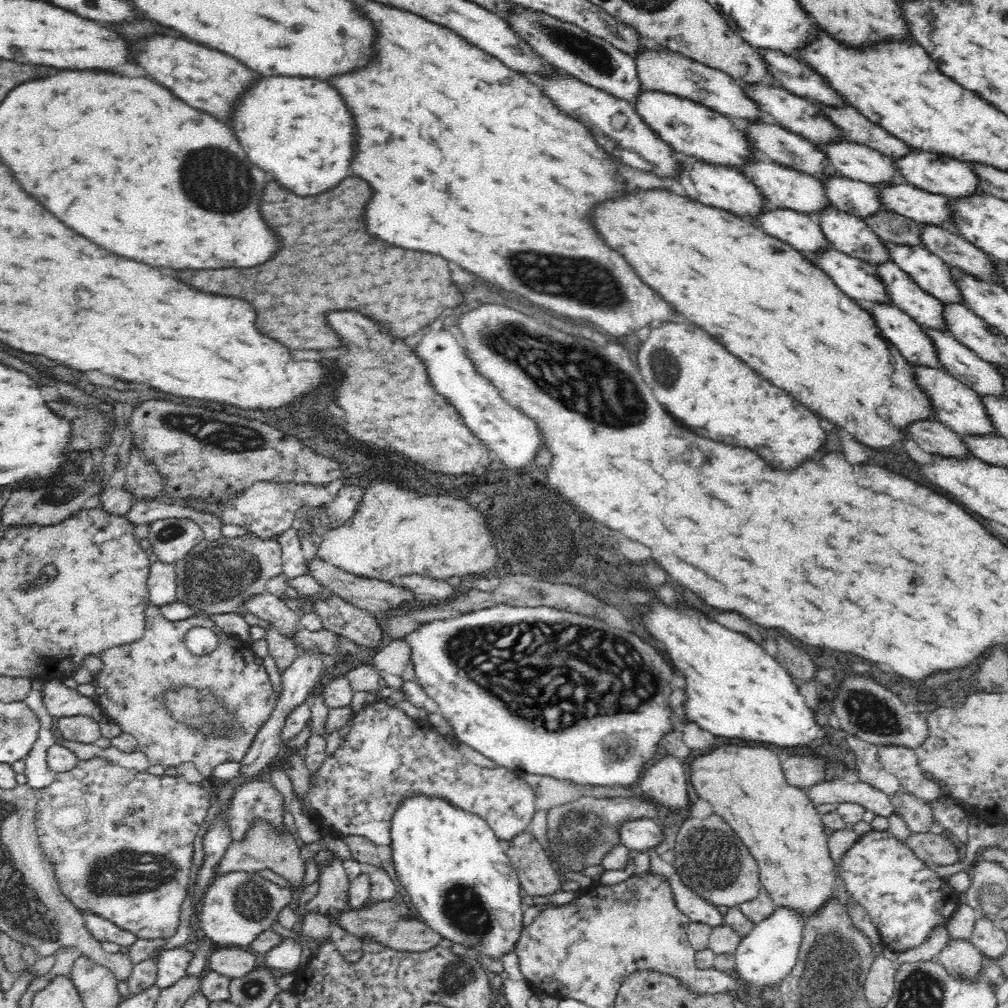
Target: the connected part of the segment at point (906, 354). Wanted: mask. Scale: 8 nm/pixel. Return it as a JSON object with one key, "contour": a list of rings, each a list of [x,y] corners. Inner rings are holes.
{"contour":[[[859,302],[868,311],[874,327],[895,350],[909,362],[938,366],[930,339],[920,331],[918,323],[901,308],[889,302]]]}

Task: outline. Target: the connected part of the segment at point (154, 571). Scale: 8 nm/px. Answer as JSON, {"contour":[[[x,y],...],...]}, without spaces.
{"contour":[[[156,561],[150,564],[147,588],[149,602],[160,607],[177,600],[178,578],[175,563]]]}

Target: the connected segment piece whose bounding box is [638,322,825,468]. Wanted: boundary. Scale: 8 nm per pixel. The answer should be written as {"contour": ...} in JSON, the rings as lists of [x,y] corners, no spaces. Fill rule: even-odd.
{"contour":[[[662,322],[660,326],[649,329],[648,337],[641,342],[638,350],[640,376],[652,388],[658,402],[664,404],[664,408],[680,418],[684,424],[694,428],[706,428],[708,436],[714,440],[754,448],[756,452],[772,460],[772,464],[782,464],[782,468],[792,468],[804,458],[814,456],[822,442],[825,442],[824,430],[820,430],[818,420],[806,406],[802,406],[799,400],[786,394],[782,388],[772,386],[766,378],[748,368],[738,356],[732,356],[706,332],[696,330],[694,324]]]}

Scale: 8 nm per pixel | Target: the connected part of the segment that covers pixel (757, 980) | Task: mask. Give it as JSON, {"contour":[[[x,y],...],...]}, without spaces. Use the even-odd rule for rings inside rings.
{"contour":[[[780,904],[766,918],[754,923],[748,936],[742,938],[734,952],[736,974],[746,980],[752,980],[753,986],[764,986],[770,982],[779,984],[799,956],[807,918],[805,910],[789,904]]]}

